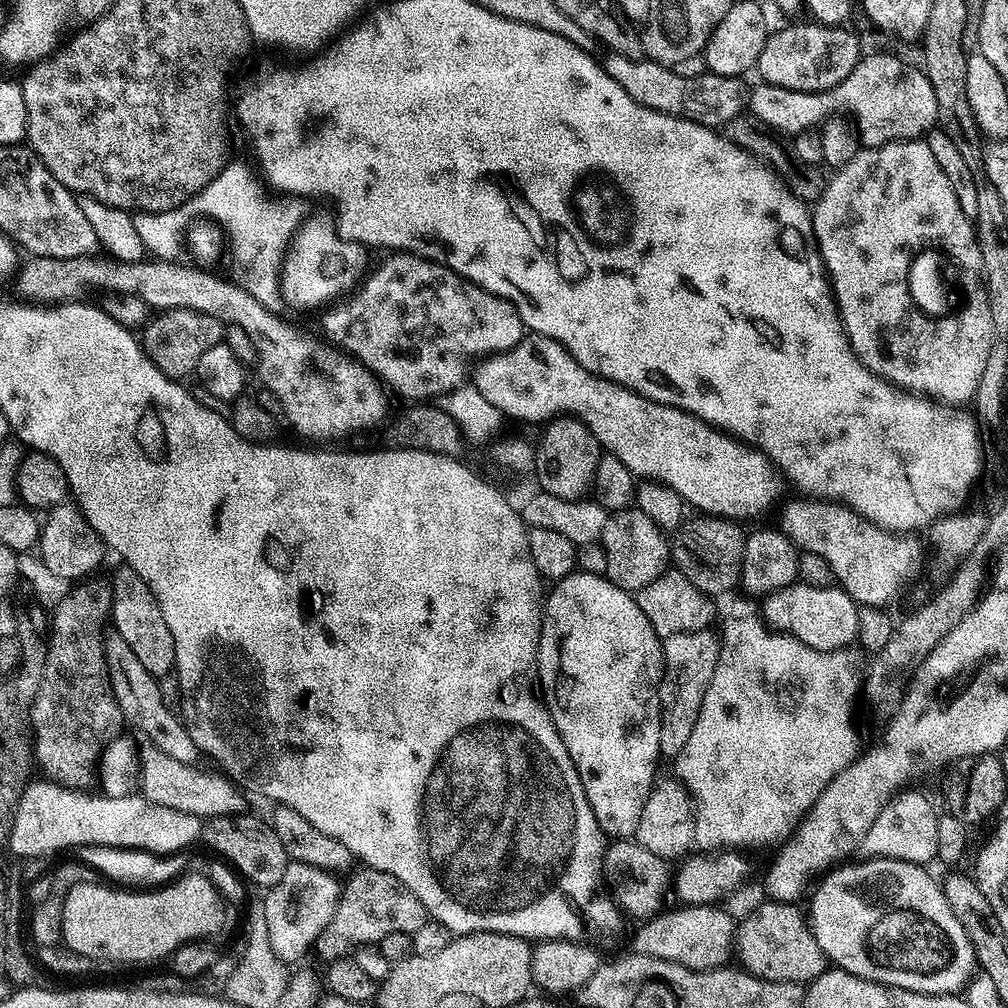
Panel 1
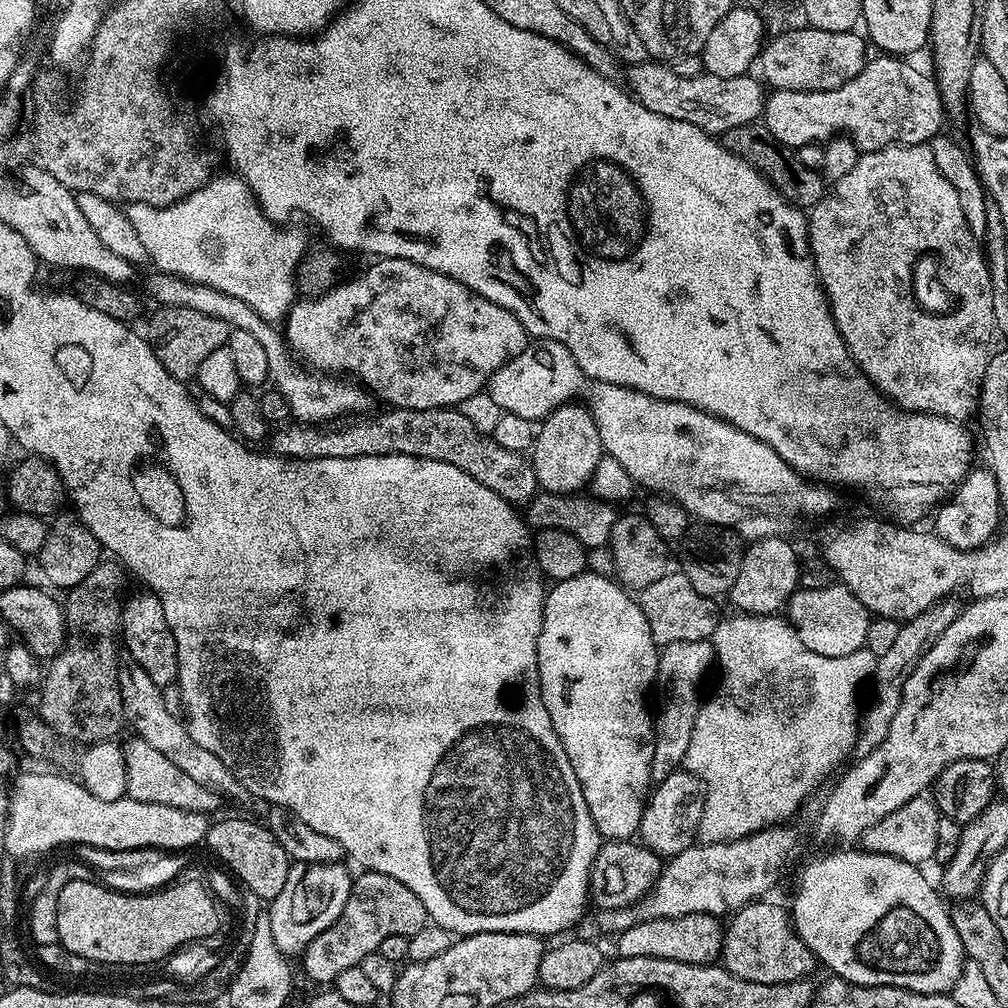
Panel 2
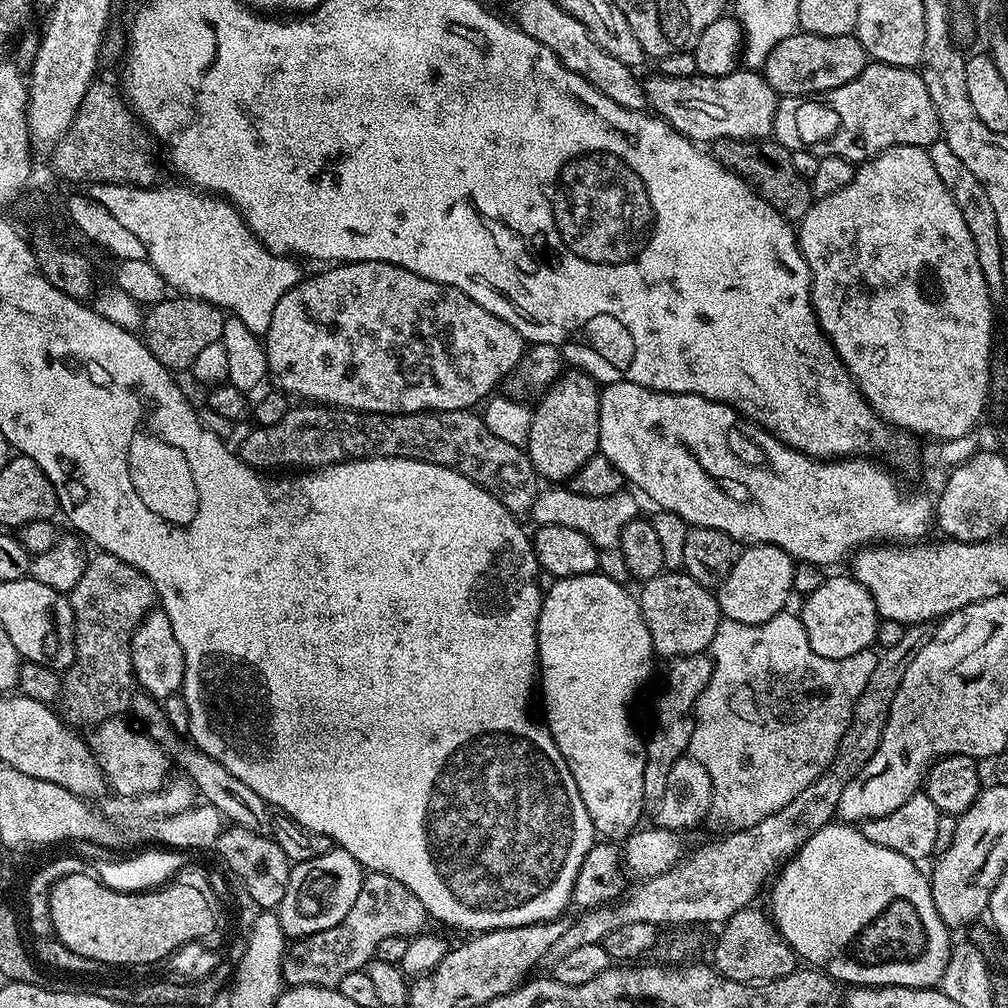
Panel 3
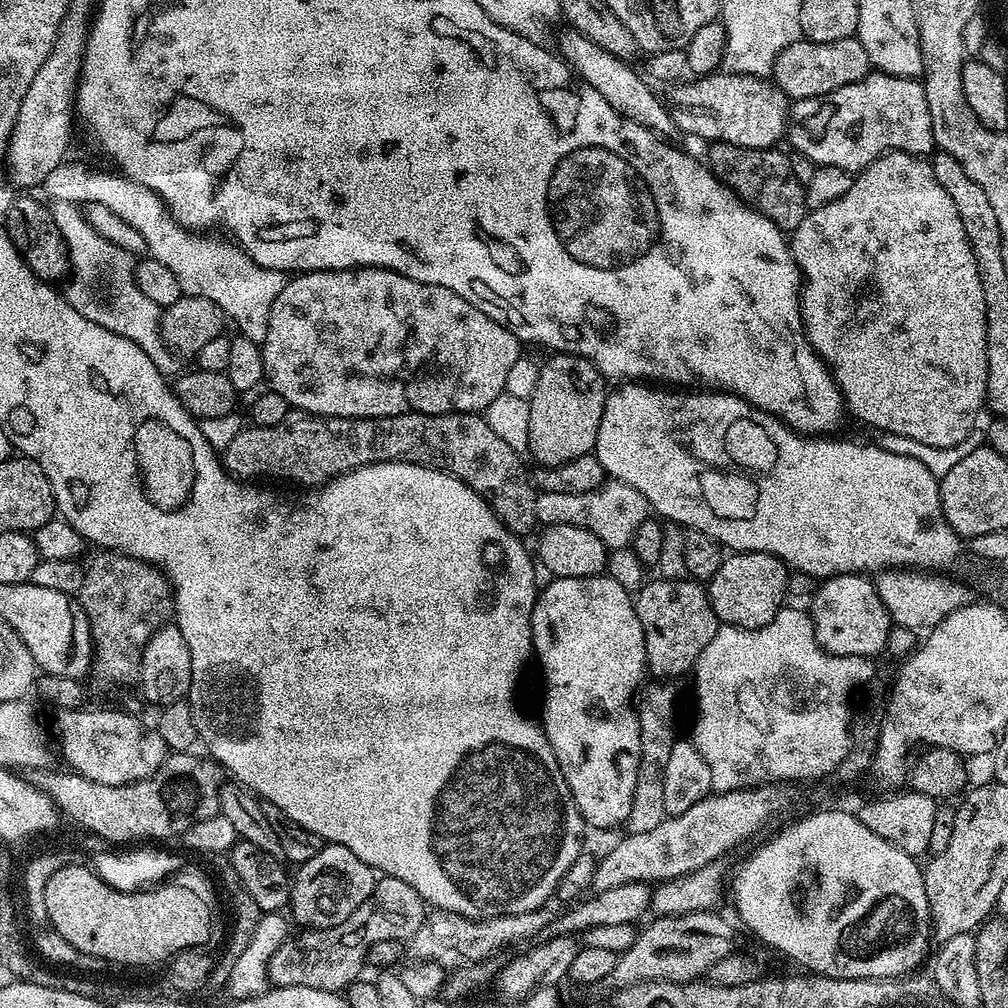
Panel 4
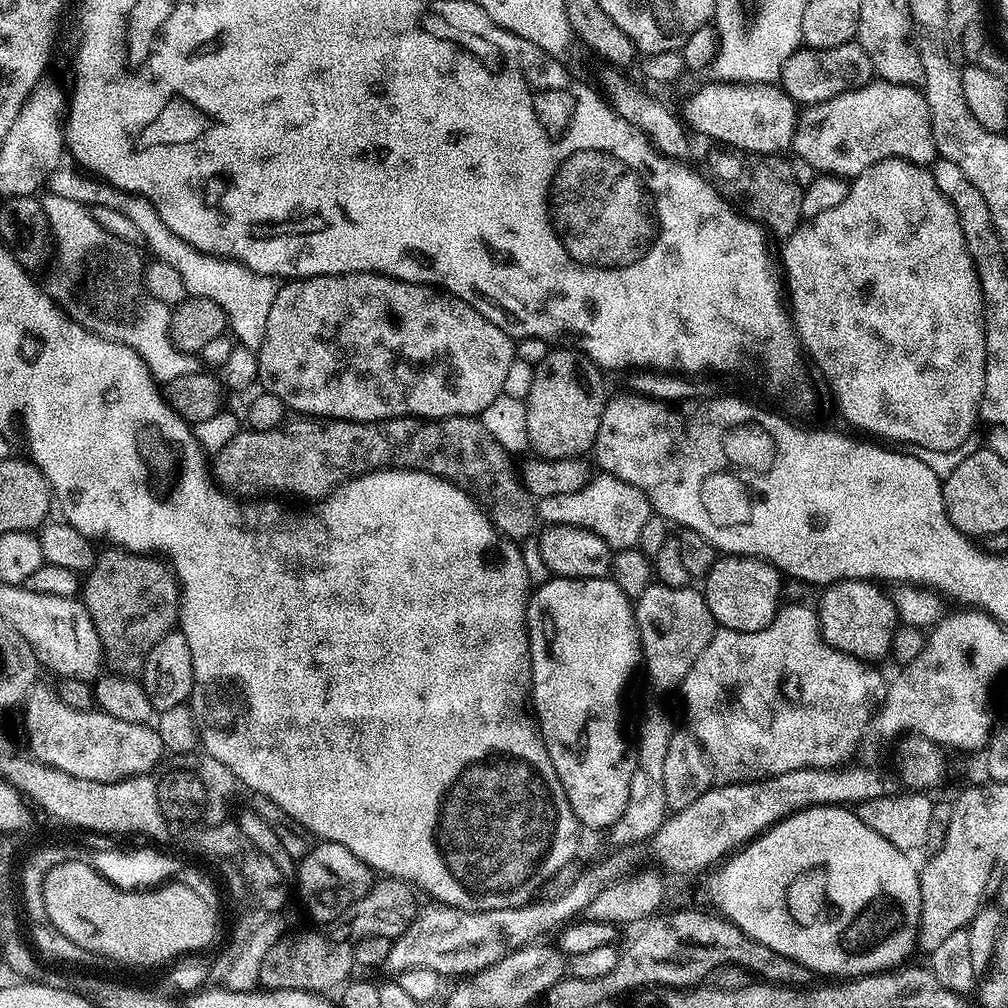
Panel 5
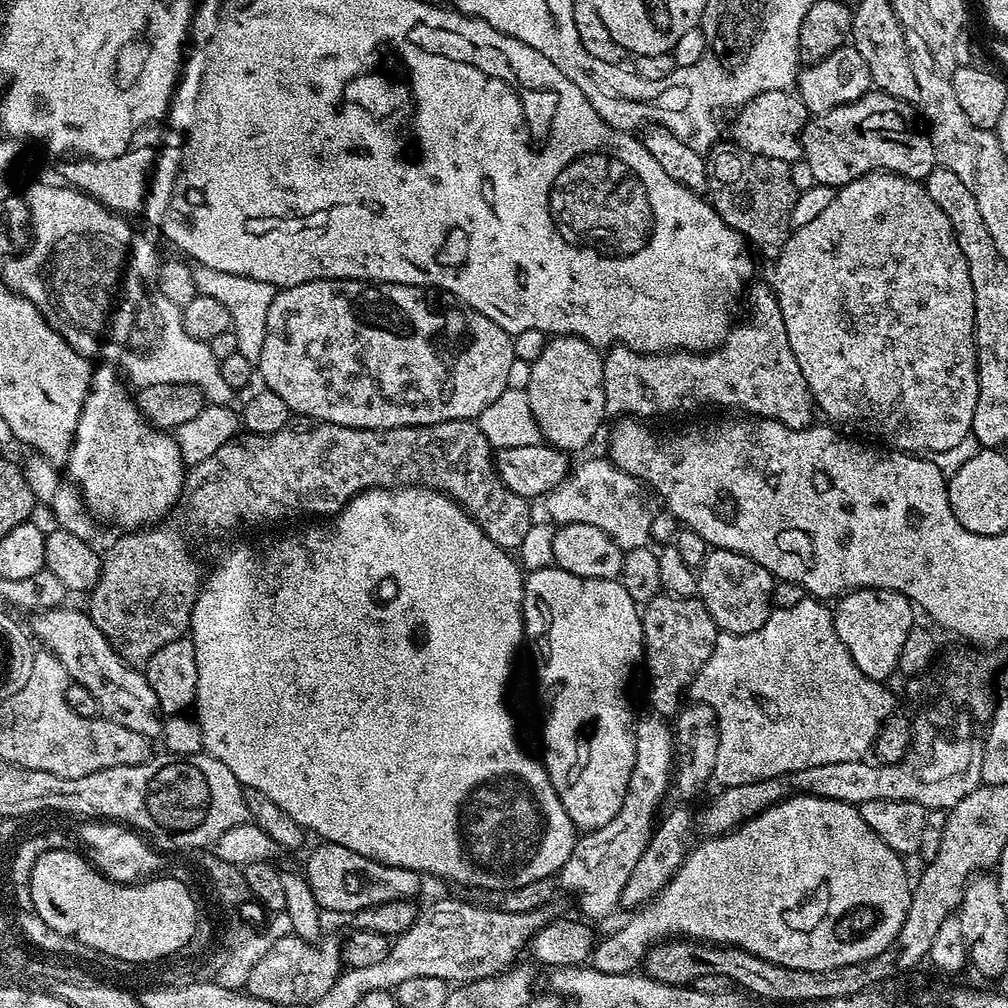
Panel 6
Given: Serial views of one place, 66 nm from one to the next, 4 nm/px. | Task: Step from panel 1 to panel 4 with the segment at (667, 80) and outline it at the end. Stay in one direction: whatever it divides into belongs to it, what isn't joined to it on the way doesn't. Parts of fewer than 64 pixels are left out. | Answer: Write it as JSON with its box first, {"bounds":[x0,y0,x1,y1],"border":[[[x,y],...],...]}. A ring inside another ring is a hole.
{"bounds":[666,70,790,148],"border":[[[727,70],[711,76],[702,76],[689,82],[681,82],[666,96],[668,113],[677,129],[692,136],[701,136],[704,142],[733,144],[743,148],[774,148],[785,139],[790,119],[790,97],[771,79],[762,76],[737,76]]]}

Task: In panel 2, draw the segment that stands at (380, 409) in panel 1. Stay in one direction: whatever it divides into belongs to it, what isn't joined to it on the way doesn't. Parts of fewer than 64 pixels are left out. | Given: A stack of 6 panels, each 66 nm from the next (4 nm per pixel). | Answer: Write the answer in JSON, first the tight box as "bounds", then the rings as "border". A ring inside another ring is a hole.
{"bounds":[148,270,374,426],"border":[[[156,270],[152,274],[153,276],[148,280],[148,292],[157,300],[155,302],[157,305],[165,308],[198,310],[200,314],[210,314],[210,318],[218,318],[232,328],[241,328],[246,330],[246,334],[254,334],[254,338],[258,338],[268,367],[267,379],[270,381],[271,387],[282,394],[289,404],[291,415],[299,423],[309,426],[324,426],[337,418],[352,418],[357,414],[367,413],[371,409],[368,407],[374,404],[374,400],[367,388],[351,379],[337,378],[332,374],[321,374],[301,366],[292,349],[289,348],[288,341],[282,335],[281,329],[261,318],[242,298],[231,297],[222,290],[204,284],[194,284],[170,273]]]}

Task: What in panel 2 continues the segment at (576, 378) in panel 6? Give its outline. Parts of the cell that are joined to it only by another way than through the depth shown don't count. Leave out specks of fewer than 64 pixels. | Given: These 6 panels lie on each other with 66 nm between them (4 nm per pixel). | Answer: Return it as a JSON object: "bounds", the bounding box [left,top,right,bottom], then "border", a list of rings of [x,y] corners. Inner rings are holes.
{"bounds":[530,402,605,496],"border":[[[573,402],[560,405],[548,416],[545,416],[543,420],[539,421],[536,429],[536,441],[533,442],[530,449],[530,463],[536,475],[537,485],[543,491],[566,496],[579,493],[583,489],[580,487],[583,484],[585,487],[591,481],[594,466],[598,466],[598,462],[603,455],[605,455],[605,450],[598,438],[598,428],[594,426],[592,416],[589,415],[583,404]]]}

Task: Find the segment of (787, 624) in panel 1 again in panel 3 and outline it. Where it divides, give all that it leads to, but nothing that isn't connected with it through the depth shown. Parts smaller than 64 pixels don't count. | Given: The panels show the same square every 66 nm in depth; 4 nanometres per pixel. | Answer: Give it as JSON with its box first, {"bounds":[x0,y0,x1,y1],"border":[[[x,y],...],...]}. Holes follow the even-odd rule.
{"bounds":[798,575,882,660],"border":[[[829,575],[822,586],[818,586],[818,590],[807,593],[803,600],[804,605],[798,608],[798,615],[806,630],[806,638],[810,638],[814,654],[841,660],[869,651],[877,643],[876,631],[879,630],[882,617],[876,611],[872,595],[858,581],[853,580],[851,575]]]}

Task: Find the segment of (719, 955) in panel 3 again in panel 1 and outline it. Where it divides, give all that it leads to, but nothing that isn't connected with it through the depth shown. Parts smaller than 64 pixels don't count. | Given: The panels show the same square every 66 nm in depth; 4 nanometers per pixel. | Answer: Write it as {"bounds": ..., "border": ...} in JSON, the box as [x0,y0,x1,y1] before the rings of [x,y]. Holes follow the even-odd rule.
{"bounds":[734,902,830,986],"border":[[[767,902],[760,904],[748,917],[739,921],[736,930],[736,942],[734,945],[735,955],[740,956],[739,963],[743,971],[748,972],[751,976],[757,976],[770,982],[794,982],[805,986],[811,984],[814,978],[818,978],[824,973],[825,968],[829,967],[830,961],[824,955],[822,946],[812,933],[811,923],[800,913],[800,904],[796,902]]]}

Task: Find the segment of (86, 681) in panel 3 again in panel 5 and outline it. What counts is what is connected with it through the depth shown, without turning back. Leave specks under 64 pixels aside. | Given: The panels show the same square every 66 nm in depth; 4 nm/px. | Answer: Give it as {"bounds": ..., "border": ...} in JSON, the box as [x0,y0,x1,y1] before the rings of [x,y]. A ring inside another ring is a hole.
{"bounds":[82,546,182,677],"border":[[[115,546],[105,549],[83,581],[82,601],[93,619],[105,657],[113,660],[125,677],[135,677],[143,673],[150,650],[177,627],[182,589],[175,572],[159,555],[127,552]]]}

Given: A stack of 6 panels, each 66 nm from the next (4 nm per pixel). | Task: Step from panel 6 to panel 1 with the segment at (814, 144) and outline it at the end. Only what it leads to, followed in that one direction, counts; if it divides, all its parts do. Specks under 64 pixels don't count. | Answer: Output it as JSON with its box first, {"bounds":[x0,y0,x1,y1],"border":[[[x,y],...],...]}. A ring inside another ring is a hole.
{"bounds":[746,52,938,148],"border":[[[876,52],[873,56],[861,55],[846,79],[837,88],[825,92],[799,92],[756,82],[752,93],[747,93],[746,108],[759,123],[761,120],[780,132],[790,134],[811,129],[814,124],[812,112],[819,118],[827,118],[843,110],[850,114],[858,129],[859,143],[866,148],[881,148],[895,140],[918,140],[933,131],[937,127],[938,98],[934,98],[934,86],[930,86],[928,75],[917,65],[915,68],[896,56]]]}

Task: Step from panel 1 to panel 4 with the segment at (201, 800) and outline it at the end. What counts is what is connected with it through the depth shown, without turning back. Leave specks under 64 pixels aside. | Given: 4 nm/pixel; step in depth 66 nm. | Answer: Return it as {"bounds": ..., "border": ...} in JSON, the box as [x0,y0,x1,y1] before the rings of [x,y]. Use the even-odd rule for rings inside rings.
{"bounds":[56,710,166,786],"border":[[[77,710],[77,711],[61,711],[59,713],[60,717],[56,720],[56,736],[60,739],[60,752],[64,755],[64,760],[71,771],[76,772],[80,776],[86,777],[88,780],[93,780],[94,782],[102,782],[102,786],[126,786],[127,784],[133,784],[139,780],[145,780],[150,778],[155,772],[164,765],[166,759],[166,749],[160,742],[160,736],[156,733],[155,727],[143,724],[136,716],[127,716],[124,712],[86,712],[87,710]]]}

